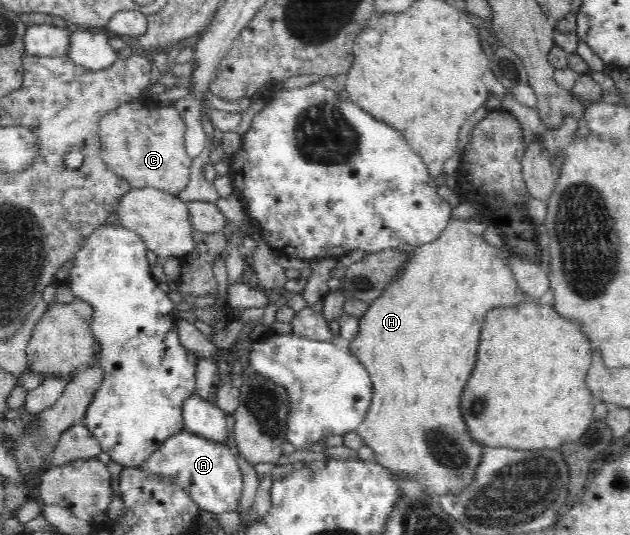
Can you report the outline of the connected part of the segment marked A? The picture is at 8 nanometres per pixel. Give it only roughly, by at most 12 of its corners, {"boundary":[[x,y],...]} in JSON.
{"boundary":[[186,430],[138,469],[187,490],[202,512],[235,512],[232,450]]}

